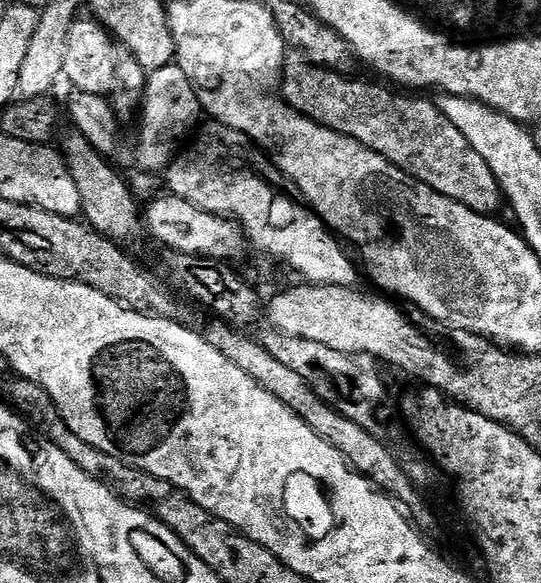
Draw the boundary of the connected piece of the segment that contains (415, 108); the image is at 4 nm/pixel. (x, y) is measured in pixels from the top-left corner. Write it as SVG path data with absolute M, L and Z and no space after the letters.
M292 53L287 56L282 68L282 98L288 106L293 107L299 115L329 127L331 131L342 133L386 157L398 169L402 169L419 183L425 183L430 189L450 197L456 203L466 205L471 211L489 217L497 214L500 203L502 207L502 192L494 173L490 173L490 165L482 161L482 156L474 150L474 145L458 133L448 118L440 112L439 106L428 99L411 99L411 94L395 95L387 86L375 87L372 83L363 83L360 79L348 79L347 74L338 71L327 71L325 67L315 67L308 62L303 54Z

